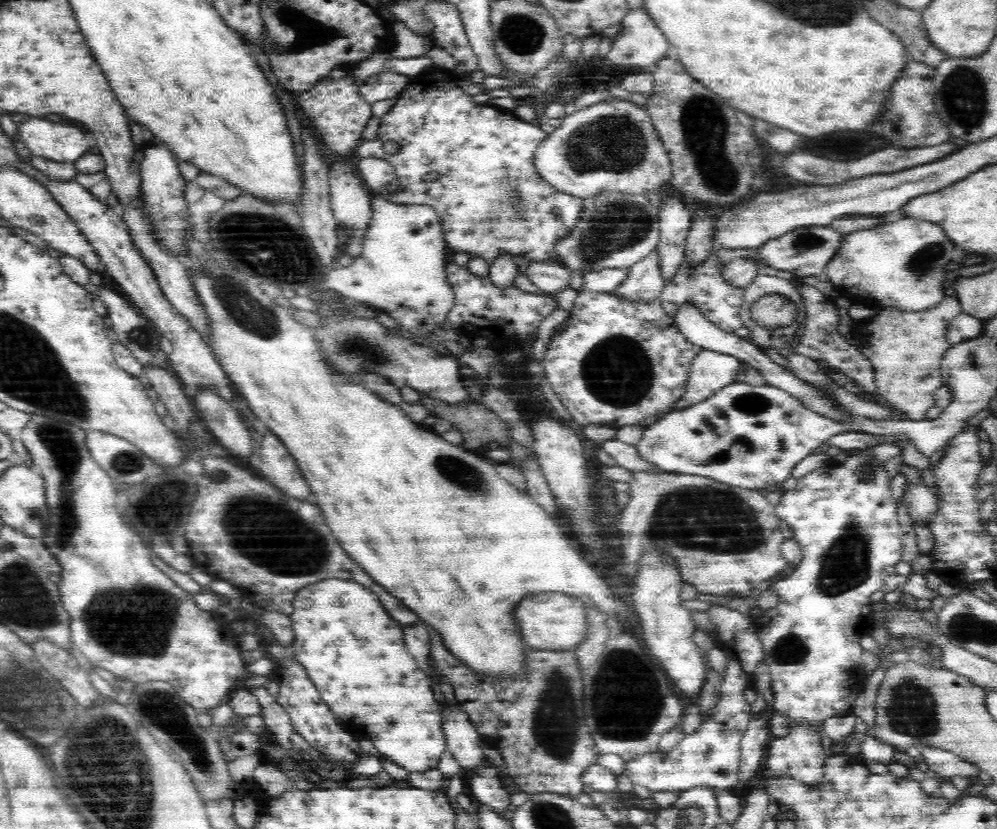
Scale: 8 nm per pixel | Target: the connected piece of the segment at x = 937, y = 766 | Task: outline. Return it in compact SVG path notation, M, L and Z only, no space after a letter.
M921 747L921 754L929 766L929 770L937 772L939 776L976 776L981 771L975 764L962 760L949 750L936 747Z

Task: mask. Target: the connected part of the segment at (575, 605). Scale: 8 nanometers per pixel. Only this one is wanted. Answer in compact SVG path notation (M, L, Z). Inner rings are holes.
M548 591L531 594L515 609L515 620L520 620L519 632L524 632L523 642L534 651L574 651L586 638L587 606L570 594Z

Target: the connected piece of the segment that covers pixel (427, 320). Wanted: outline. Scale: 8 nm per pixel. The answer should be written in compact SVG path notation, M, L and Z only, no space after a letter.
M371 196L370 202L372 202L372 218L370 218L368 230L366 230L364 240L362 240L363 251L361 256L354 258L349 266L336 266L335 269L329 270L325 288L332 288L332 290L340 292L340 294L347 296L348 299L352 299L356 304L367 303L370 304L370 306L373 305L378 311L378 315L386 314L386 316L390 316L390 318L398 321L400 326L396 329L397 331L409 332L412 336L431 335L438 332L441 327L447 324L448 312L450 312L450 309L454 306L455 294L447 281L447 272L445 270L449 253L437 212L425 204L394 204L393 202L390 202L388 198L384 198L383 196Z

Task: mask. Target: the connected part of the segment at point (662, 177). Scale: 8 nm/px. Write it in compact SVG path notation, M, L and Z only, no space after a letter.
M612 97L581 110L569 109L563 120L559 128L548 131L548 136L541 141L533 156L538 174L556 187L556 190L572 194L576 198L596 196L605 189L622 194L637 194L637 196L654 192L656 196L661 197L664 192L671 190L673 176L668 153L654 129L651 116L639 99Z

